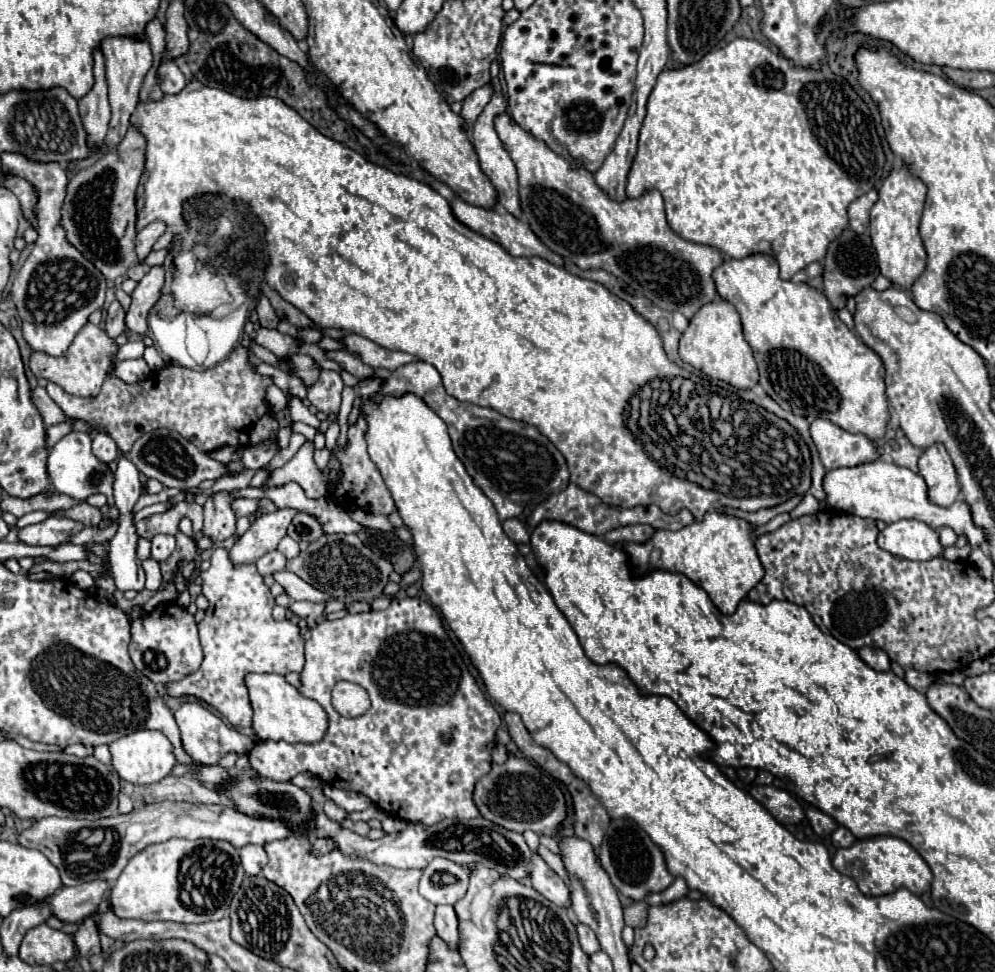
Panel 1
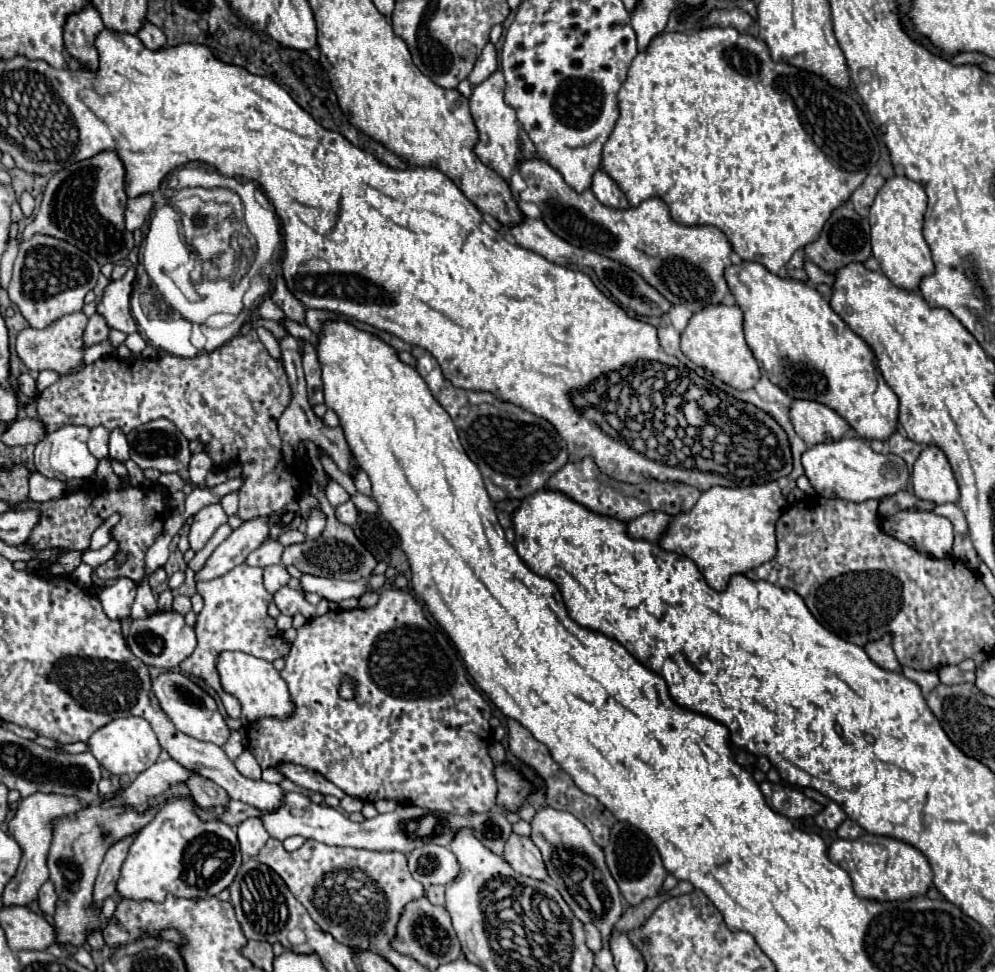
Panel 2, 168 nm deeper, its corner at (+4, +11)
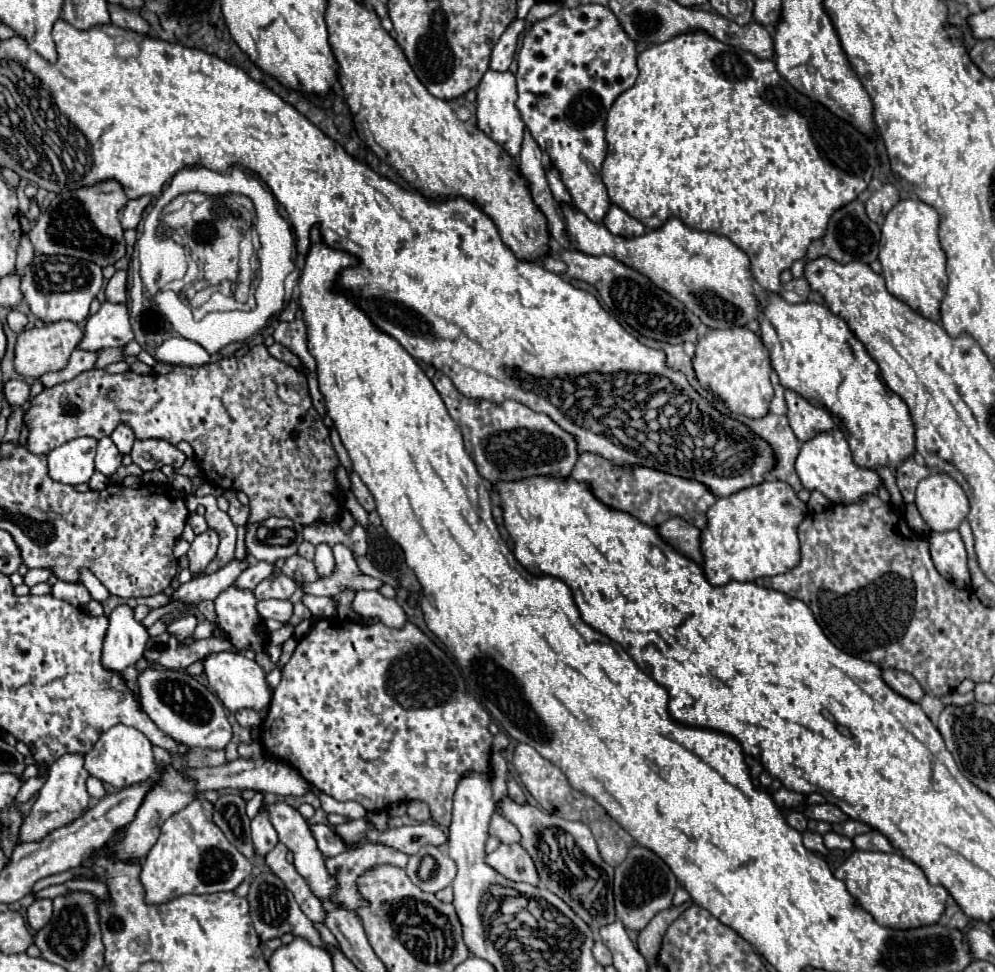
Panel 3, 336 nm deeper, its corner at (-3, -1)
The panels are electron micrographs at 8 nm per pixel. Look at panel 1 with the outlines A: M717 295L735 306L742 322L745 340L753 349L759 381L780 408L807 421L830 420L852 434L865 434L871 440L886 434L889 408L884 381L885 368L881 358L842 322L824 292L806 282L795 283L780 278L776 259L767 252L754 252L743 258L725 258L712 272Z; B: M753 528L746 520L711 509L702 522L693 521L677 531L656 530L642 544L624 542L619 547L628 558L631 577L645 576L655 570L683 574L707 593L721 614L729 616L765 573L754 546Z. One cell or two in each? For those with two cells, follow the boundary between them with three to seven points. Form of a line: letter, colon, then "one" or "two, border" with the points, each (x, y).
A: one
B: one

